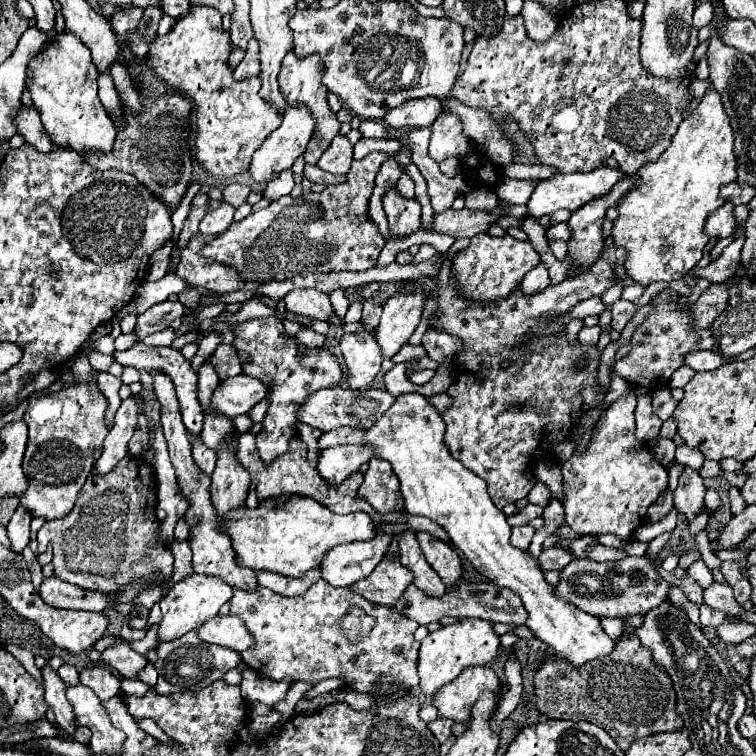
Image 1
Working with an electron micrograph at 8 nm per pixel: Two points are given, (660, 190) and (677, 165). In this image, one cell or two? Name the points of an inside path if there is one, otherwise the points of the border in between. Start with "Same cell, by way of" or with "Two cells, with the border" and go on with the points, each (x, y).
Same cell, by way of (671, 175)

